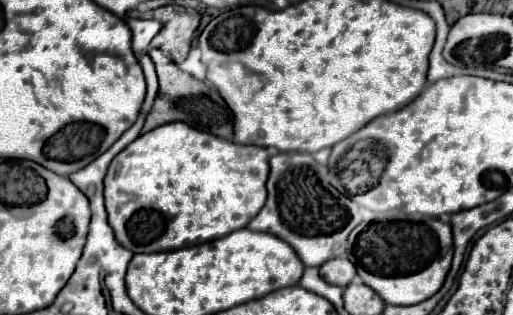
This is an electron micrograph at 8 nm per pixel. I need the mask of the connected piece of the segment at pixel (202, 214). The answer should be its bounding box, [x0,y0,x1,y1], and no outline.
[104,123,268,253]

